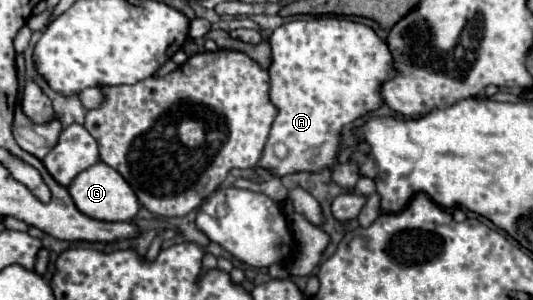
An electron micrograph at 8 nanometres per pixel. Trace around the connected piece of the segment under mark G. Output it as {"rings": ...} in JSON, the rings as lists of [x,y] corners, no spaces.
{"rings":[[[98,162],[94,166],[90,166],[88,170],[80,172],[74,178],[68,192],[74,198],[74,204],[78,206],[78,210],[96,220],[130,222],[140,210],[140,202],[138,202],[134,190],[130,188],[130,184],[122,178],[122,174],[118,174],[118,170],[114,170],[112,166],[106,166],[104,162]]]}

